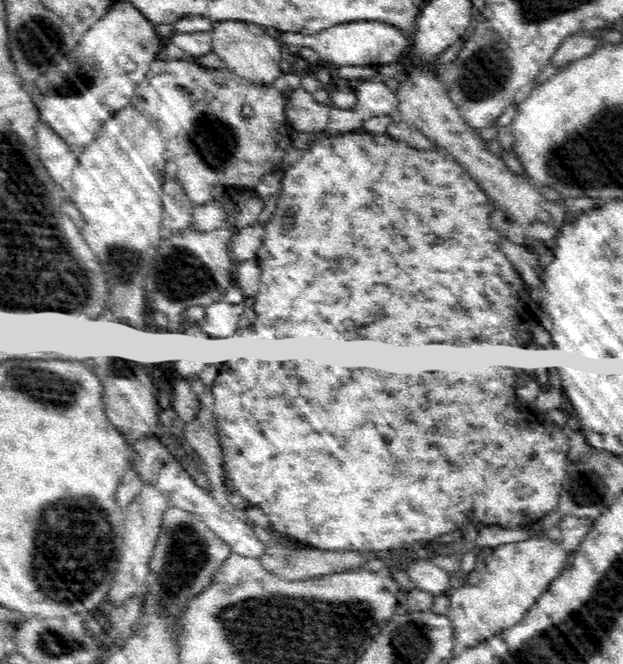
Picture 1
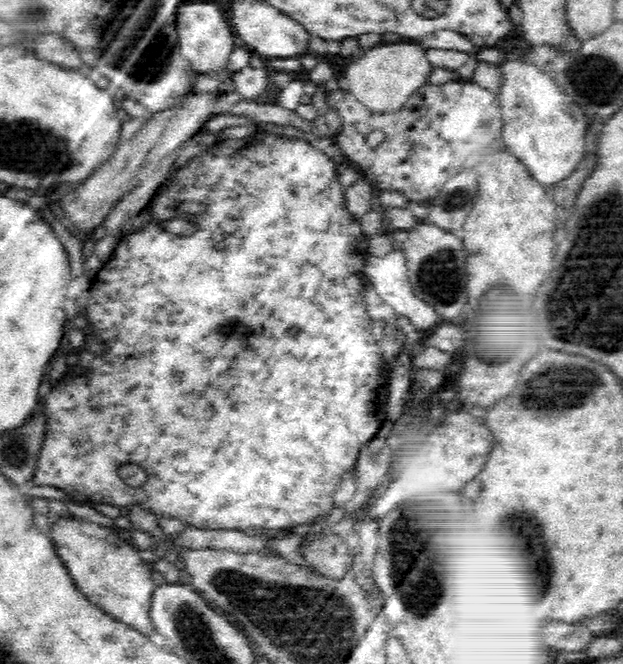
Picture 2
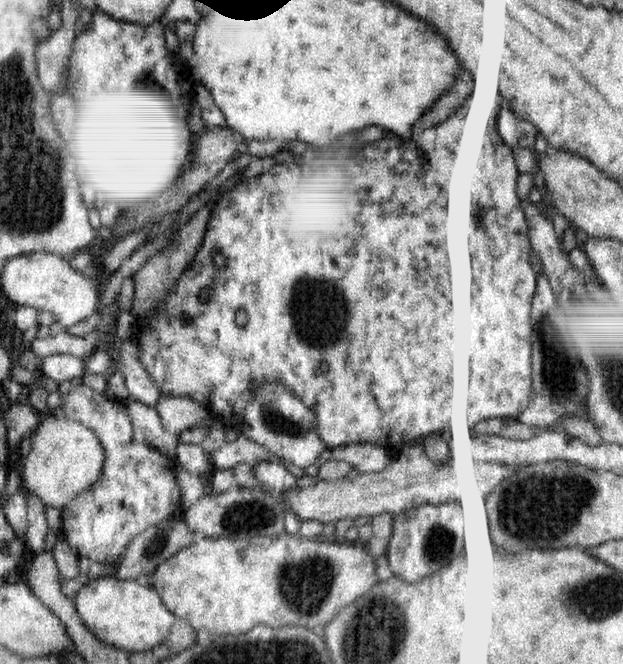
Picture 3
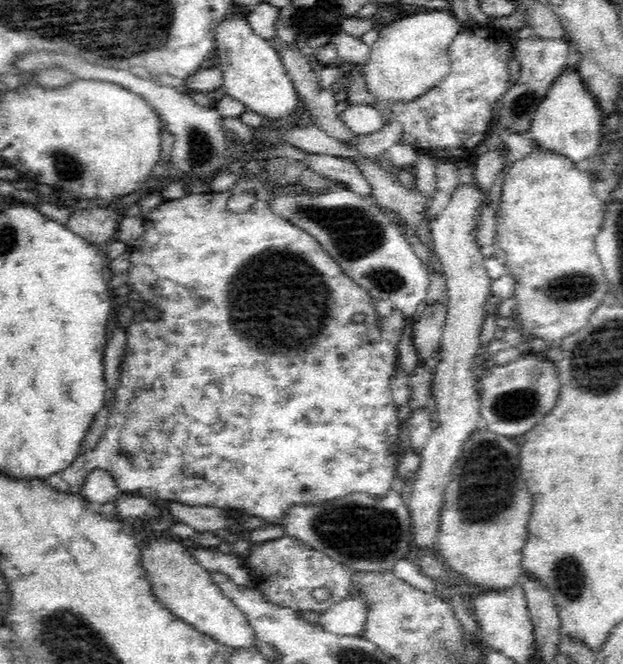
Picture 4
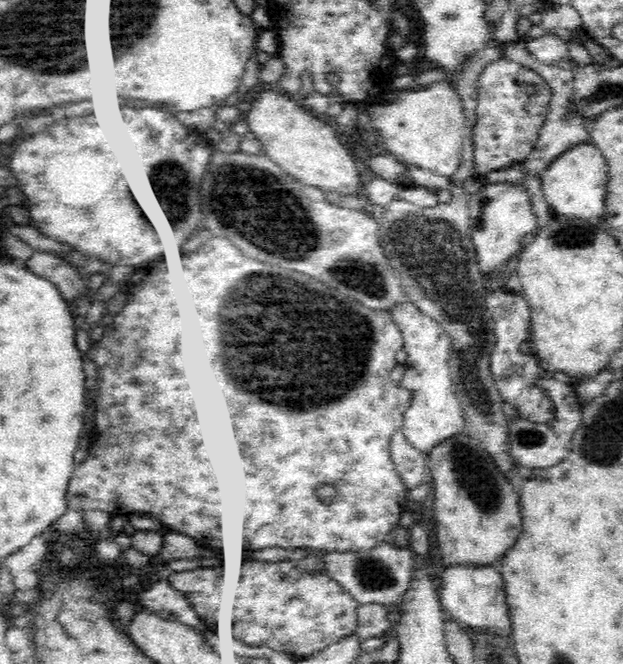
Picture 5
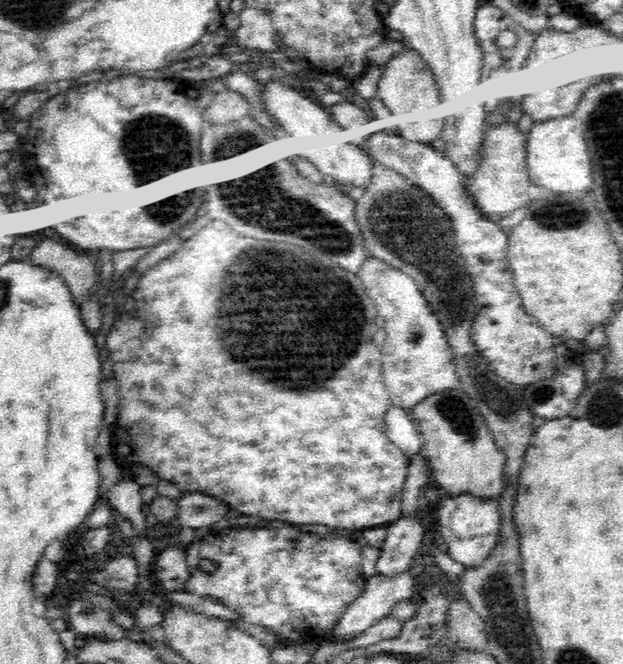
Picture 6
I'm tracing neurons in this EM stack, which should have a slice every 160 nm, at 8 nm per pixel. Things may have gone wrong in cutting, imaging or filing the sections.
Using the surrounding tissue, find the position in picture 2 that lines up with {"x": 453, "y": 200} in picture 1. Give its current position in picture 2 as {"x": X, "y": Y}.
{"x": 169, "y": 186}

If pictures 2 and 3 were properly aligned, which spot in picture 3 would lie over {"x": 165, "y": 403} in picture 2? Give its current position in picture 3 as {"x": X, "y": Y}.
{"x": 387, "y": 239}

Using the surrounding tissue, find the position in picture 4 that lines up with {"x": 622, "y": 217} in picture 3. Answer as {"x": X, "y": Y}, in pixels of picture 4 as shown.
{"x": 191, "y": 596}

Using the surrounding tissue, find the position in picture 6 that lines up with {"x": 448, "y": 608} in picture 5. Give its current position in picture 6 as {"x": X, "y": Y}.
{"x": 452, "y": 571}

